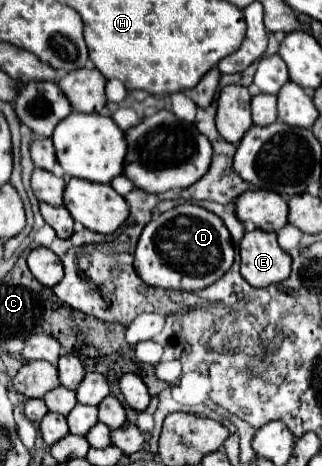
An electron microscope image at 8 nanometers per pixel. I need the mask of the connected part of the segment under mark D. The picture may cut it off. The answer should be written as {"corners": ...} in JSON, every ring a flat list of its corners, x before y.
{"corners":[[182,203,160,213,144,227,138,239,134,267,138,277,152,287,198,291,218,281,230,269,232,261,234,245,224,221,204,207]]}

